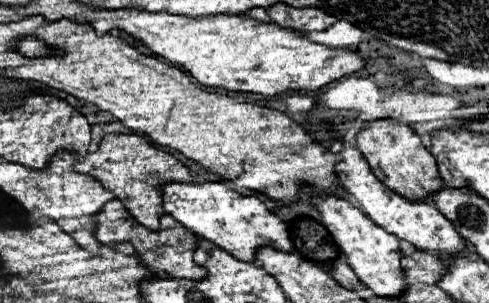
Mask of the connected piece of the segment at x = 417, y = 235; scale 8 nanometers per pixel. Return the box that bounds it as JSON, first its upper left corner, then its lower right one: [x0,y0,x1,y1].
[335,142,467,256]

